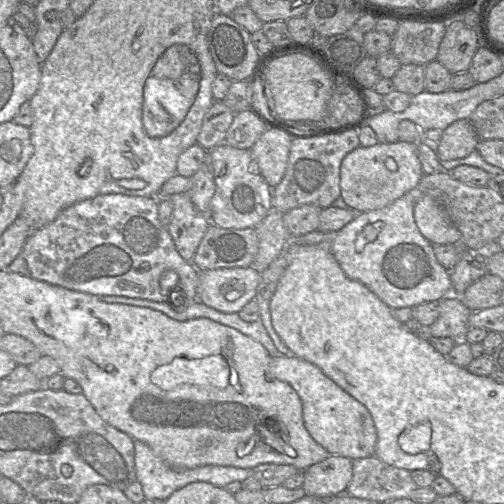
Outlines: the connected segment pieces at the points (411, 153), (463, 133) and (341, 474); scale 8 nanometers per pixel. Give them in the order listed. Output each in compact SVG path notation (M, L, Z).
M397 141L364 147L349 152L340 166L341 197L356 213L383 208L417 186L424 173L418 157L417 145Z
M459 119L442 132L437 156L440 161L462 159L476 149L479 136L469 119Z
M330 455L303 472L302 488L306 496L329 499L346 492L353 475L351 459Z

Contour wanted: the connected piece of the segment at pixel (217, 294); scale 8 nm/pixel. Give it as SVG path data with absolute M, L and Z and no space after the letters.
M251 266L200 271L198 301L220 312L238 313L255 299L260 274Z

